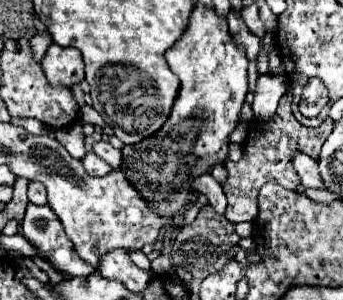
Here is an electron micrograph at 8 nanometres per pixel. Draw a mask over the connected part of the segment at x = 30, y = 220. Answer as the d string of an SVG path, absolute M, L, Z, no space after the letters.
M29 203L21 229L23 229L23 237L59 273L67 277L75 277L75 275L85 277L93 273L93 269L85 265L85 261L81 261L79 255L73 251L73 243L65 239L61 221L57 219L57 215L53 215L53 209L49 205L39 207L39 205Z

